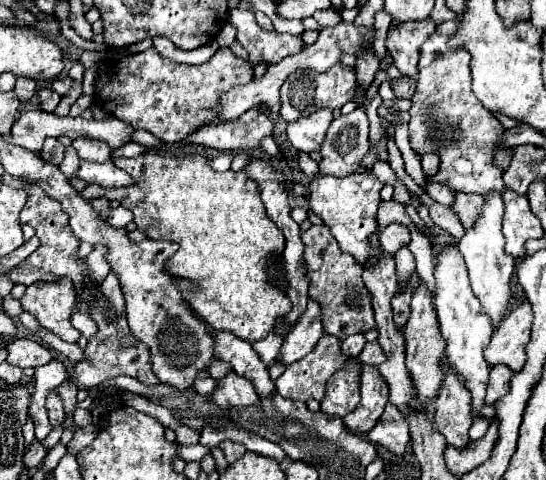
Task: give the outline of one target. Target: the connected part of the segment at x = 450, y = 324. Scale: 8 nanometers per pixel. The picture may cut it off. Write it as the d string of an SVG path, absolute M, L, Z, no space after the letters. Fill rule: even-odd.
M444 247L442 253L438 255L438 267L434 271L436 277L436 313L438 313L438 323L442 337L446 339L446 359L452 363L454 371L460 375L460 381L464 387L470 391L472 401L472 419L480 419L480 411L484 407L484 395L486 395L486 383L488 383L488 373L490 365L484 359L484 347L488 347L490 337L492 337L492 323L486 319L482 313L482 307L478 303L478 297L474 295L470 281L468 281L468 271L466 265L462 263L462 255L456 247Z

